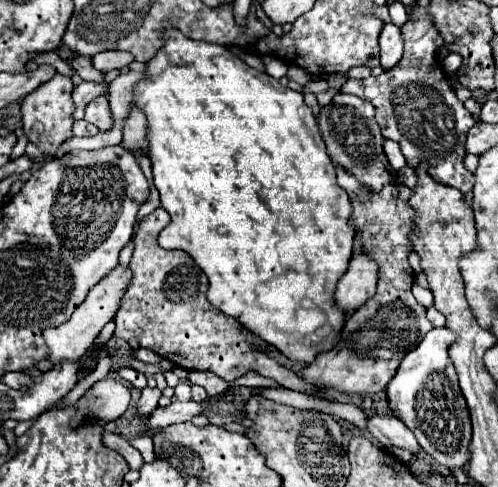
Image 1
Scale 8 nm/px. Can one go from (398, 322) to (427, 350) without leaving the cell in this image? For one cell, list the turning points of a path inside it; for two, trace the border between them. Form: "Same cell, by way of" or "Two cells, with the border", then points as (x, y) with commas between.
Two cells, with the border (385, 391), (392, 377), (396, 375), (402, 359), (410, 351), (413, 351), (420, 344), (420, 341), (424, 339), (426, 333), (429, 333), (434, 327)

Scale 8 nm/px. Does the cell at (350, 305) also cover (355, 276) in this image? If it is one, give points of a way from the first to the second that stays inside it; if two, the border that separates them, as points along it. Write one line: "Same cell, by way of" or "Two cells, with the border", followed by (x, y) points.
Same cell, by way of (353, 291)

